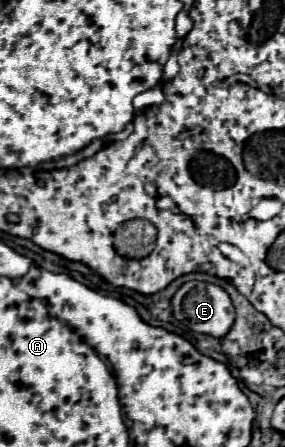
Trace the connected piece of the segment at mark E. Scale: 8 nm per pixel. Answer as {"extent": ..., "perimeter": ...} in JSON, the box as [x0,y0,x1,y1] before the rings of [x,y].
{"extent":[171,280,235,338],"perimeter":[[[197,280],[185,282],[175,292],[175,296],[171,298],[171,308],[173,308],[173,316],[181,324],[191,328],[193,332],[211,334],[215,338],[223,338],[229,332],[229,328],[233,326],[233,322],[235,322],[235,308],[231,304],[229,294],[221,286],[211,284],[211,282],[209,284],[207,282],[197,282]]]}

